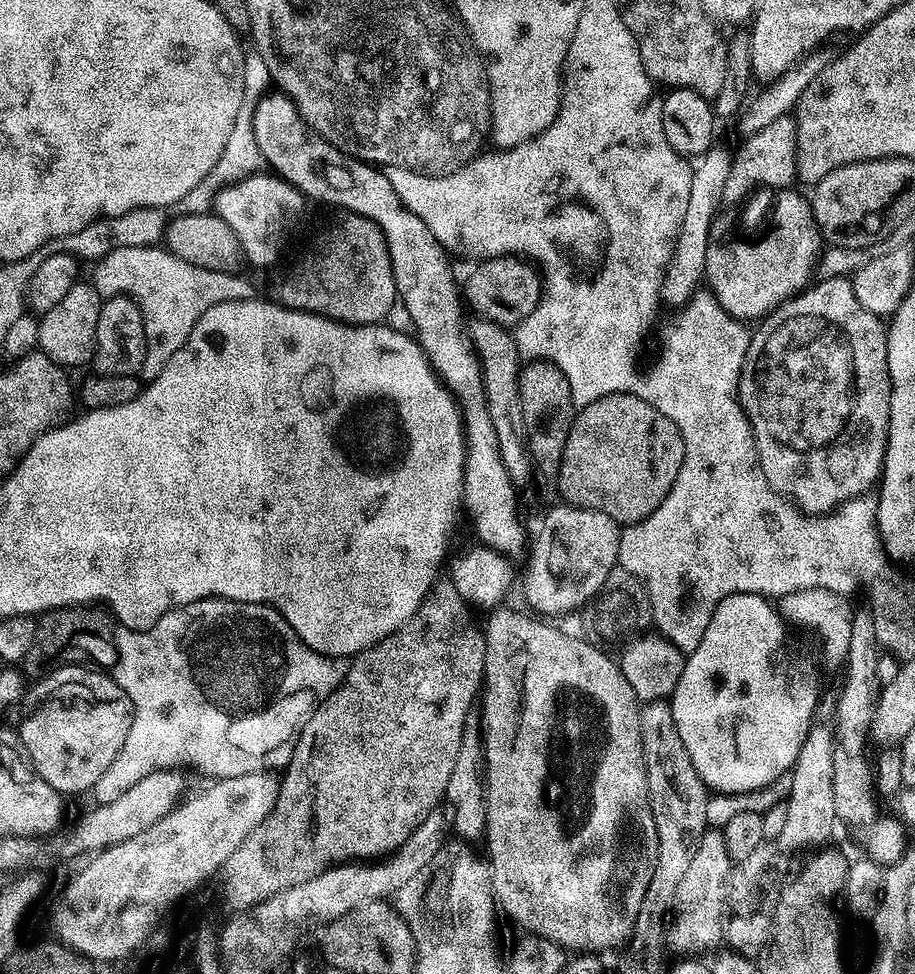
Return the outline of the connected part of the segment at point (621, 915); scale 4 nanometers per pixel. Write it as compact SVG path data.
M500 606L491 613L488 625L483 625L484 634L484 683L482 685L482 695L478 700L478 715L480 717L480 735L484 745L484 778L486 781L486 791L488 794L488 826L486 829L486 841L488 840L487 863L492 870L492 891L498 901L499 907L516 924L521 924L529 933L542 936L559 944L565 950L578 949L584 954L600 954L603 948L619 949L632 935L632 927L638 918L638 910L642 906L642 898L646 898L646 886L650 886L650 878L654 874L654 866L658 858L658 834L654 826L654 818L650 810L650 798L648 797L648 783L646 782L646 766L644 765L644 751L642 750L642 734L640 733L640 709L634 690L629 682L623 677L619 663L615 659L611 660L607 656L607 651L601 650L597 645L581 638L579 635L571 636L568 632L563 632L560 628L555 628L555 623L544 618L537 618L535 615L519 616L516 612L511 612L507 606Z

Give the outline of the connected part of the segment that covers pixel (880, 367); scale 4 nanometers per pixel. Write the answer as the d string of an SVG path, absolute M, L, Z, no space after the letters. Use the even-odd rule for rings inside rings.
M836 277L822 282L817 281L808 289L805 289L788 300L785 300L780 307L776 308L775 311L773 311L767 319L759 325L759 327L760 326L760 329L755 329L755 331L752 332L752 341L746 350L746 358L742 362L742 370L740 371L740 390L738 393L740 404L744 407L744 412L748 415L748 421L750 422L752 433L756 439L756 453L760 459L760 465L766 474L766 478L770 482L772 489L774 489L774 491L776 491L780 496L784 497L785 500L795 504L801 512L810 516L831 514L835 512L840 505L847 503L848 500L854 500L859 496L871 493L874 485L880 479L880 474L884 466L884 451L888 445L888 423L890 422L890 390L892 389L890 374L888 373L888 329L885 321L881 319L881 317L874 315L872 311L866 310L866 308L858 302L856 295L854 294L852 281L849 277Z

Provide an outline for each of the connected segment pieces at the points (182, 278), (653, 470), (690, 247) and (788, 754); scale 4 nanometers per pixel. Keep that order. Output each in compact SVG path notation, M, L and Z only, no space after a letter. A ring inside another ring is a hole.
M163 246L150 248L123 248L106 254L103 258L95 261L90 277L90 283L102 298L110 296L128 296L138 306L142 314L142 322L146 330L146 354L140 367L139 375L145 381L152 380L174 358L174 354L190 338L190 330L202 318L202 314L210 306L218 302L230 302L231 300L254 300L257 299L256 288L244 276L239 276L239 271L219 272L218 270L206 270L202 266L190 266L190 262L182 262L174 254L170 254Z
M611 392L577 411L563 450L556 488L569 506L610 514L621 526L639 524L654 514L662 498L670 494L670 486L674 486L674 478L678 478L678 470L682 470L683 465L684 443L678 426L674 426L666 414L658 414L650 402L629 392Z
M713 146L699 157L698 163L693 167L690 202L686 202L682 230L678 230L678 238L674 242L670 262L662 269L660 298L665 305L667 303L687 305L701 287L706 270L706 246L708 245L710 226L718 219L719 212L716 211L722 208L722 197L726 190L726 178L730 178L732 158L731 151L727 152L724 148Z
M736 592L733 596L727 596L722 598L722 602L718 602L706 626L706 634L702 634L702 642L698 642L698 650L687 653L684 669L678 679L677 688L671 694L670 703L674 722L678 726L678 734L682 734L682 743L686 746L686 750L690 750L690 762L694 762L694 770L698 770L702 782L707 784L713 793L753 792L766 787L767 784L772 784L780 776L788 776L790 769L796 765L798 750L802 750L802 742L806 742L806 734L810 730L817 703L822 696L819 688L820 680L816 677L815 666L806 657L800 656L797 660L792 660L792 652L788 649L788 636L784 633L784 628L786 629L785 621L771 599Z

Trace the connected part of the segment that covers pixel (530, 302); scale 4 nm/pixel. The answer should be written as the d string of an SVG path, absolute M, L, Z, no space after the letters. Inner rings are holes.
M490 256L481 259L481 264L468 276L468 282L462 286L463 293L466 295L467 305L477 311L479 317L493 320L496 324L505 326L515 326L521 320L525 320L533 310L540 304L542 295L542 276L539 271L531 268L533 265L527 259L514 256Z

